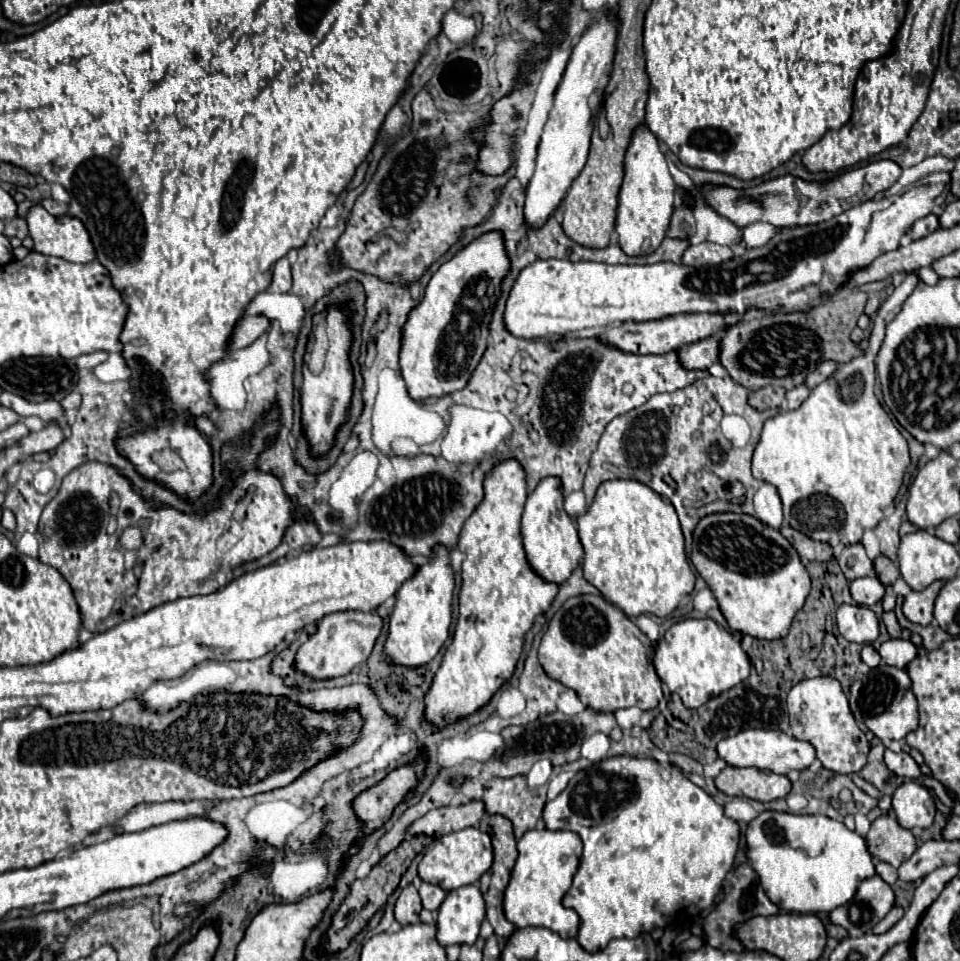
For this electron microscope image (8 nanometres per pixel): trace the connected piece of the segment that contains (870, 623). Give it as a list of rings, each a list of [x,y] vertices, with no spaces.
[[[841,605],[837,609],[837,629],[847,641],[861,645],[873,643],[879,637],[877,615],[859,605]]]

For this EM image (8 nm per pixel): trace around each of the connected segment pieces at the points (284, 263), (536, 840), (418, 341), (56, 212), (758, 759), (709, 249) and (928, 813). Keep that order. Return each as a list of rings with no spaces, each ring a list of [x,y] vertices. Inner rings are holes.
[[[283,257],[277,261],[275,269],[273,269],[273,283],[269,285],[269,293],[287,293],[291,289],[291,265],[289,261]]]
[[[533,829],[527,831],[519,843],[519,857],[505,889],[503,911],[509,923],[519,927],[545,927],[561,937],[575,937],[579,931],[579,915],[561,905],[561,897],[571,887],[573,875],[579,867],[583,843],[577,833]]]
[[[487,231],[459,249],[449,261],[445,261],[429,279],[423,299],[409,311],[409,317],[401,329],[399,367],[405,379],[407,393],[415,401],[443,397],[453,391],[461,391],[475,367],[479,365],[489,339],[489,323],[497,297],[501,295],[501,283],[511,271],[511,261],[505,249],[501,231]],[[441,295],[449,297],[449,313],[441,315]]]
[[[45,199],[41,205],[43,205],[53,217],[63,217],[63,215],[67,213],[67,205],[65,205],[65,203],[55,203],[53,199]]]
[[[745,729],[733,737],[719,741],[717,755],[731,767],[757,767],[781,775],[787,775],[793,769],[807,769],[815,761],[815,749],[807,741],[797,741],[795,737],[789,737],[783,731],[767,729]]]
[[[699,243],[699,245],[689,245],[685,255],[683,255],[683,263],[685,265],[715,265],[715,263],[723,263],[729,261],[733,257],[731,247],[723,247],[717,243]]]
[[[905,781],[893,793],[893,811],[905,829],[927,829],[935,819],[935,803],[931,793],[917,781]]]

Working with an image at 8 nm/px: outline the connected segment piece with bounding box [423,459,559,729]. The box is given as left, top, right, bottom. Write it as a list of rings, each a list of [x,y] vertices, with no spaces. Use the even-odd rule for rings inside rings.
[[[513,459],[503,461],[485,479],[485,499],[465,521],[459,535],[457,549],[465,557],[461,567],[459,619],[453,641],[423,699],[423,719],[435,729],[443,729],[491,701],[495,691],[511,679],[525,633],[533,627],[535,617],[551,607],[557,595],[559,587],[535,575],[523,551],[519,523],[525,499],[525,471]]]

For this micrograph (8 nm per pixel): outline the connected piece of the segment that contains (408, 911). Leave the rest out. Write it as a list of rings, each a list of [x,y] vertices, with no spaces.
[[[407,885],[395,903],[395,919],[401,925],[419,923],[419,911],[421,911],[421,897],[413,885]]]

